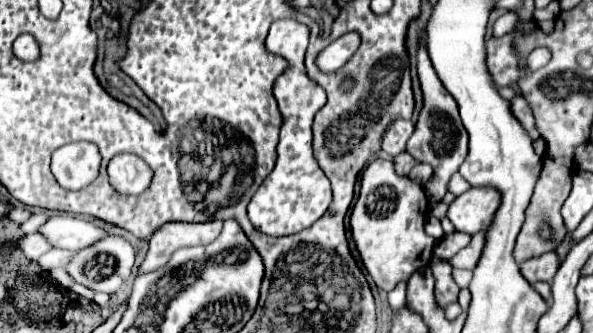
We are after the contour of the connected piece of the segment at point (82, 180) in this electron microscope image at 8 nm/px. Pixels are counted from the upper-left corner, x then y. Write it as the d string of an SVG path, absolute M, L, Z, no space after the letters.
M89 141L59 147L51 157L51 173L63 189L83 189L99 174L100 153Z

